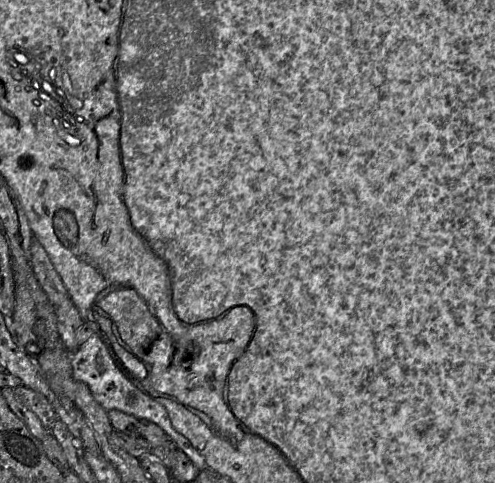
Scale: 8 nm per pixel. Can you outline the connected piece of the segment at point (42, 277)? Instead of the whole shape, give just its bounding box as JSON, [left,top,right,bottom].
[30,237,70,306]

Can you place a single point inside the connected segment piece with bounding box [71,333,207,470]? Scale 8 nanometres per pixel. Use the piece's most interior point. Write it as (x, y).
(92, 364)

